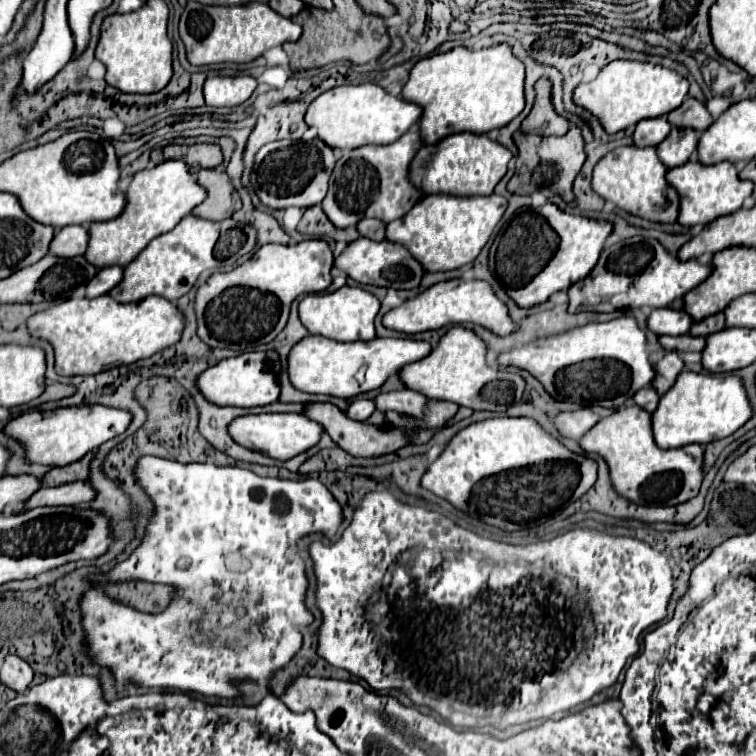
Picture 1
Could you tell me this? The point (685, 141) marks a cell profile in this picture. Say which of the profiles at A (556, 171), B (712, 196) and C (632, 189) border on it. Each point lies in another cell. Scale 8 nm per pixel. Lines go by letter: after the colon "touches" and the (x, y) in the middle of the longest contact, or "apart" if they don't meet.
A: apart
B: touches (682, 164)
C: touches (661, 160)

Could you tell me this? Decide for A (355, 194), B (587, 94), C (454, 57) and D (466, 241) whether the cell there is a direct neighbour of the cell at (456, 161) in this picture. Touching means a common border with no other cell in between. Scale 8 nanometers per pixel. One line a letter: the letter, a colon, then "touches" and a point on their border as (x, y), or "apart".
A: touches (409, 171)
B: apart
C: touches (455, 133)
D: touches (459, 195)

